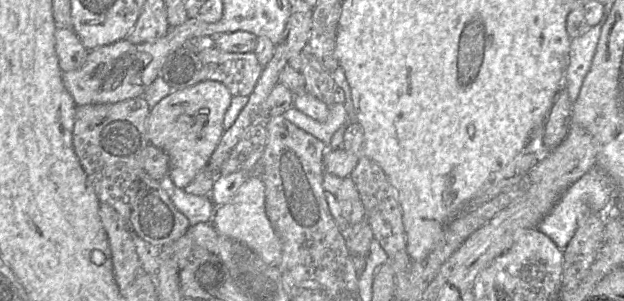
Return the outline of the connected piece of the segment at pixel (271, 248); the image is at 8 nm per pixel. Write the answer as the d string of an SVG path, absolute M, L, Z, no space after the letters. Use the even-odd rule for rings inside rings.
M251 174L229 202L217 206L210 221L216 231L237 240L254 251L266 264L278 266L282 258L282 245L265 211L265 185Z

